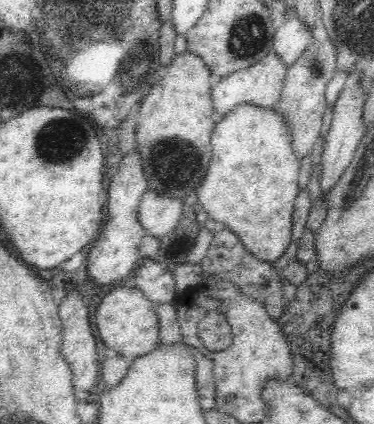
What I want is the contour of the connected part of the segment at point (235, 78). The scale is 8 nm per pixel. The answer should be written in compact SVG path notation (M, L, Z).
M270 52L264 56L258 64L237 70L225 77L211 75L211 98L215 117L221 119L238 104L250 103L262 108L270 108L280 100L283 82L285 80L286 67L276 52Z

